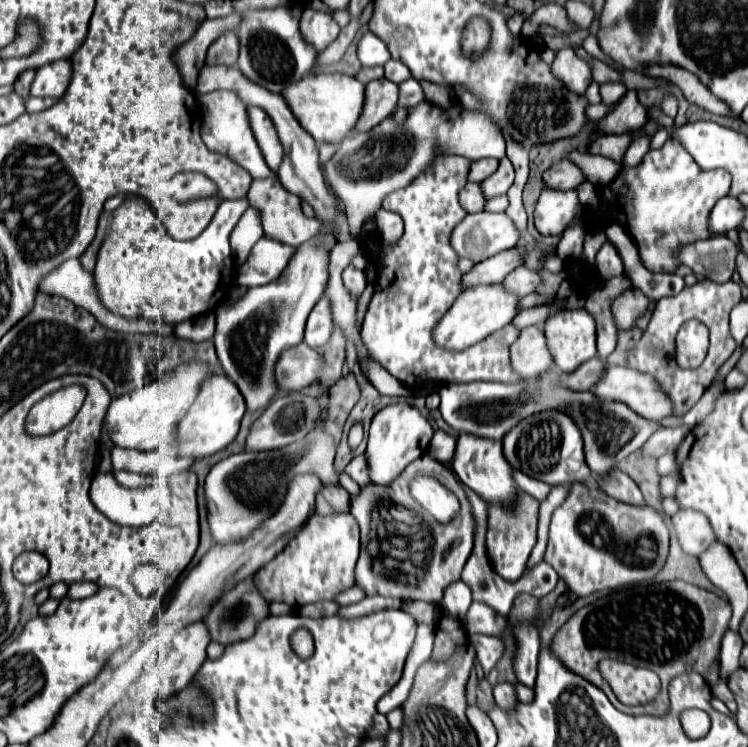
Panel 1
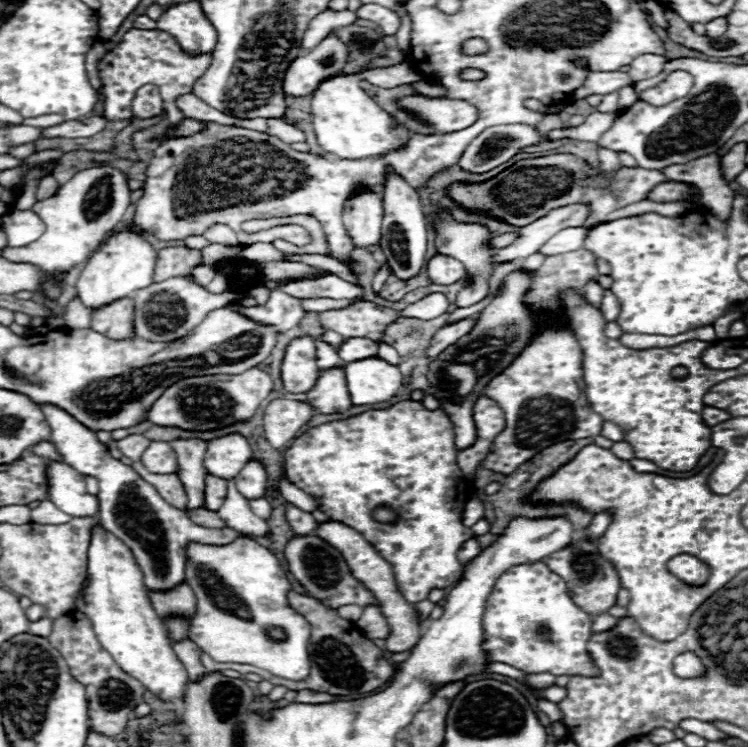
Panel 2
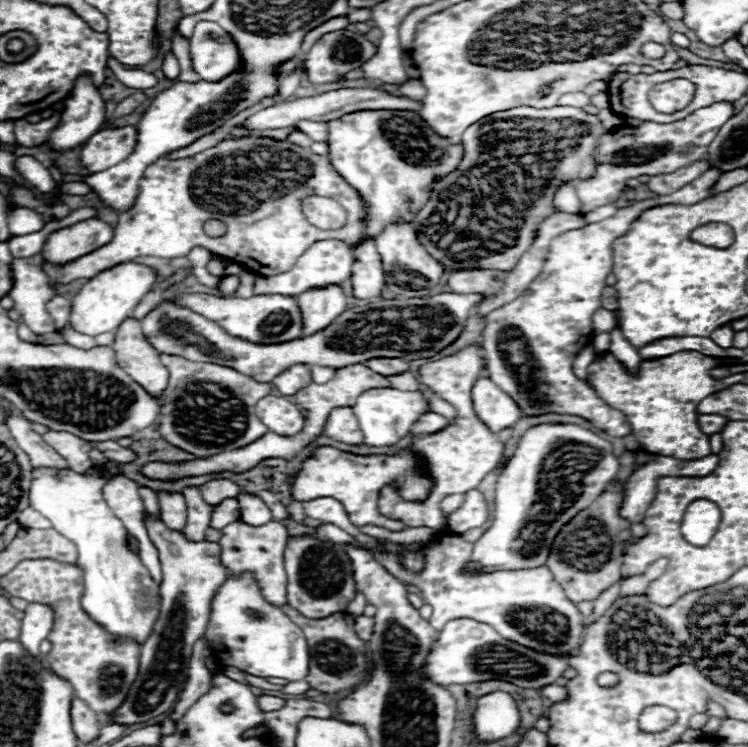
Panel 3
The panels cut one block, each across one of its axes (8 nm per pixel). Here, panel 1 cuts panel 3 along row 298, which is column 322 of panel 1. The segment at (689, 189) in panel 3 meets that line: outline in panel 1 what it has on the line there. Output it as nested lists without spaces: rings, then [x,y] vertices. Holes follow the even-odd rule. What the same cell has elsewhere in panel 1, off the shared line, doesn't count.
[[[350,512],[340,516],[312,514],[296,538],[252,580],[256,580],[260,596],[268,602],[286,602],[300,608],[310,602],[334,600],[340,592],[354,586],[354,566],[360,552],[360,530]]]

